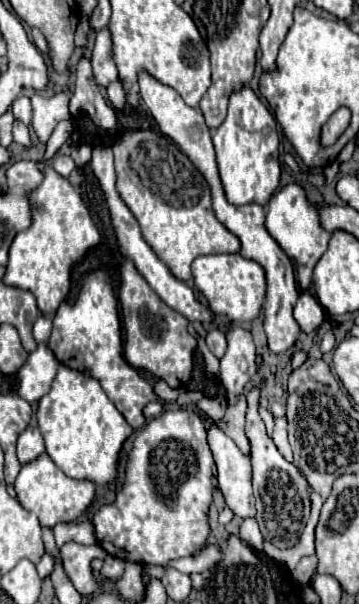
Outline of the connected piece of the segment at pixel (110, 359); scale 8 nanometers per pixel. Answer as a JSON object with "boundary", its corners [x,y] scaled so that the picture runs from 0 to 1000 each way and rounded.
{"boundary":[[[262,449],[234,462],[234,475],[206,505],[173,502],[162,508],[134,571],[173,604],[273,627],[301,661],[345,687],[357,704],[368,704],[373,710],[396,710],[407,704],[401,674],[446,661],[429,651],[429,641],[401,624],[390,624],[390,618],[345,594],[329,498],[318,475],[306,472],[290,449]]]}

